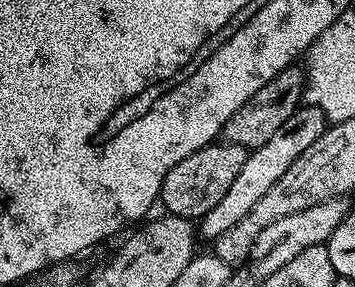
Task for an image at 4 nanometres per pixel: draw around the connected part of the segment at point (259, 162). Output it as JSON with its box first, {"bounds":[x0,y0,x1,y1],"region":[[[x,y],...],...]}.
{"bounds":[200,106,327,242],"region":[[[302,106],[295,114],[291,114],[291,118],[287,118],[287,122],[283,122],[283,126],[279,126],[279,130],[275,130],[275,135],[268,142],[263,142],[263,146],[250,151],[247,162],[243,162],[243,170],[239,170],[235,183],[229,187],[227,194],[223,194],[223,198],[219,198],[218,204],[211,206],[211,210],[207,210],[207,214],[200,217],[200,239],[206,240],[206,242],[217,240],[219,234],[231,230],[231,226],[235,226],[235,222],[247,218],[247,214],[251,214],[255,202],[259,202],[259,198],[263,198],[263,194],[267,194],[267,190],[271,190],[271,186],[275,186],[275,182],[279,182],[279,178],[283,178],[283,174],[287,174],[287,170],[291,170],[293,163],[308,148],[315,146],[317,139],[325,133],[326,127],[327,121],[323,110],[318,108]]]}

